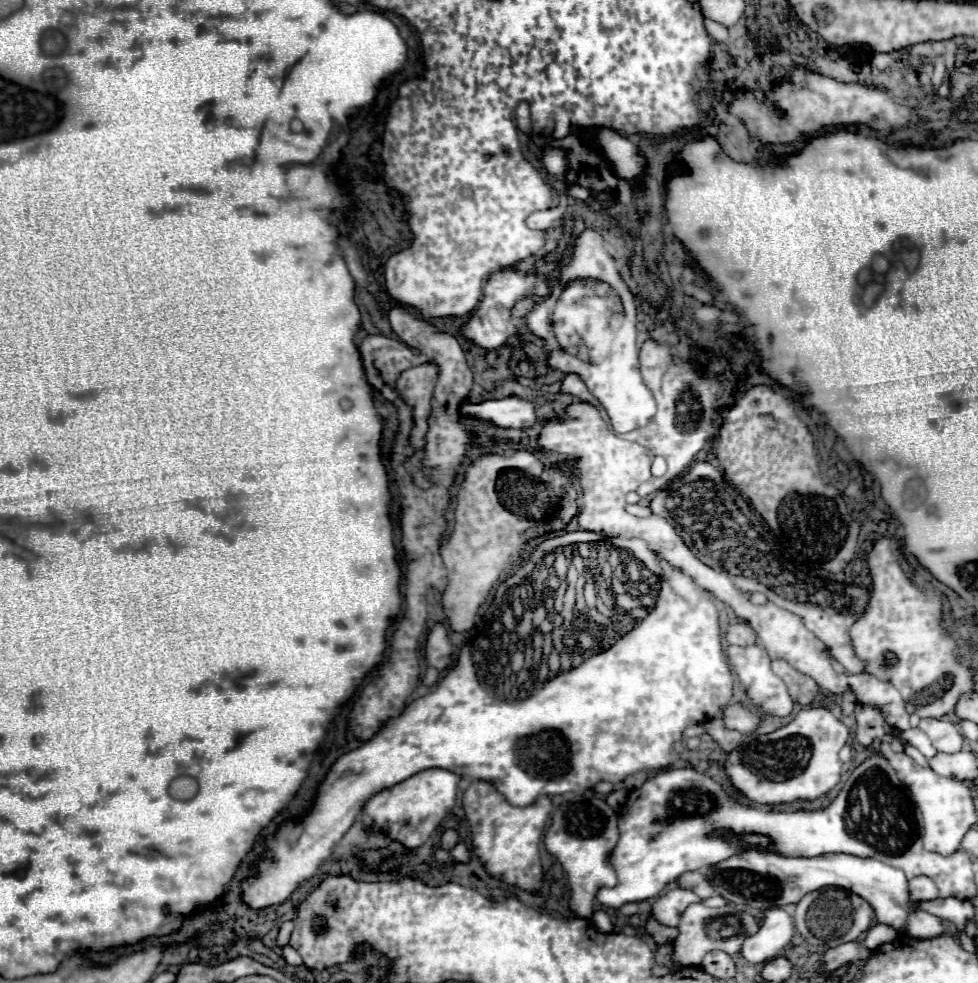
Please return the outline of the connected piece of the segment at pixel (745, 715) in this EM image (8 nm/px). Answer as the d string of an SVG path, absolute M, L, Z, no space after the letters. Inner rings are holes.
M728 705L720 715L724 717L724 723L730 729L738 729L744 735L748 735L760 727L760 717L756 717L754 711L744 705Z

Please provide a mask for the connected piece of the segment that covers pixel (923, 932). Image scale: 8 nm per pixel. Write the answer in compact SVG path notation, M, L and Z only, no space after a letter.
M914 909L908 917L908 925L906 925L906 935L914 937L914 939L932 939L932 937L940 937L944 933L944 923L922 911L922 909Z

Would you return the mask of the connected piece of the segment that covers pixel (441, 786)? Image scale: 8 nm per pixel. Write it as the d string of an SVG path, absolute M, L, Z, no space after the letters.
M424 769L402 783L396 783L394 787L382 789L378 795L374 795L366 807L364 807L364 825L368 827L388 827L388 833L394 841L404 843L408 849L420 847L436 827L424 827L424 821L428 817L442 817L448 809L454 807L456 795L458 795L458 783L460 775L446 771L446 769Z

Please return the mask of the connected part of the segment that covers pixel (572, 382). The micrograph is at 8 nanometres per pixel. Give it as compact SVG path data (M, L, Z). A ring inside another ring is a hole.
M566 375L566 379L562 381L562 393L590 393L586 383L580 379L580 375Z

